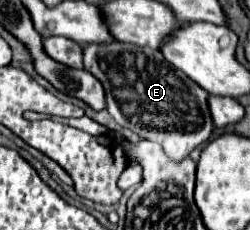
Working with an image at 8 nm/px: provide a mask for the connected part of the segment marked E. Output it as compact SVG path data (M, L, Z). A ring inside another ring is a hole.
M113 41L113 43L89 43L83 47L83 65L89 73L93 73L107 93L107 111L109 115L123 127L129 127L133 133L157 141L163 145L165 153L175 161L187 157L197 145L205 143L213 131L213 121L207 105L207 93L195 83L185 77L179 69L173 69L163 57L161 51L153 51L149 47L139 47L133 43Z

